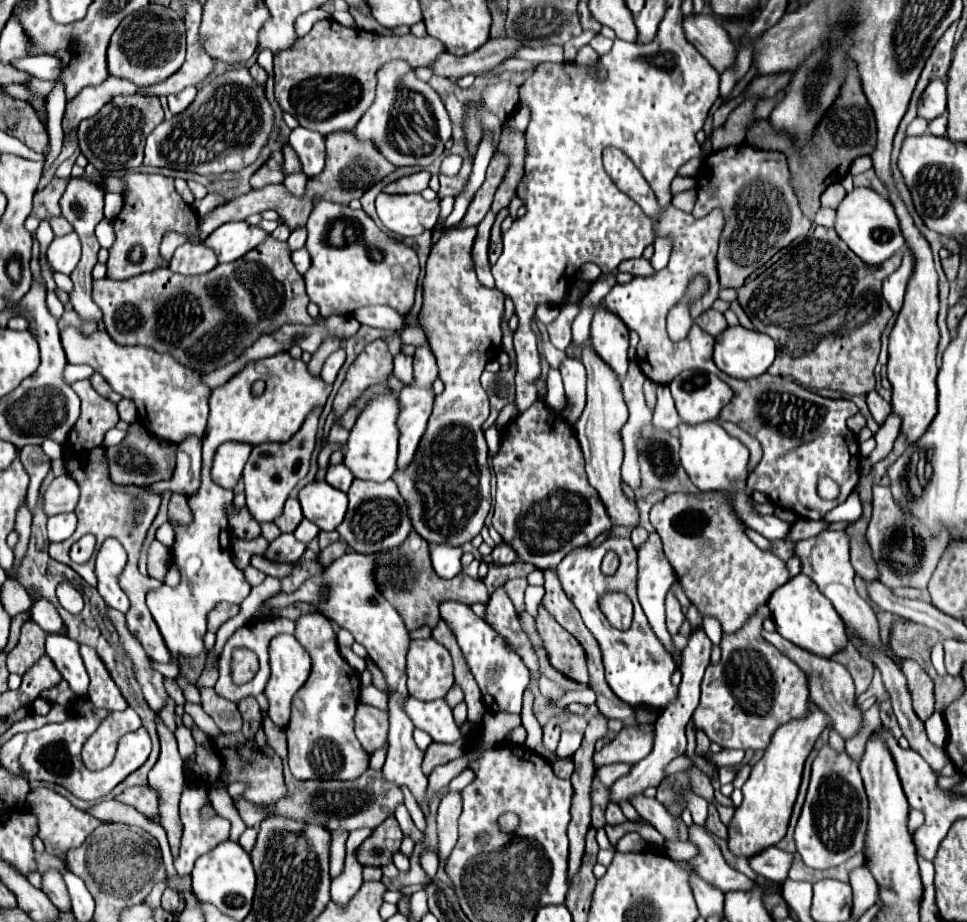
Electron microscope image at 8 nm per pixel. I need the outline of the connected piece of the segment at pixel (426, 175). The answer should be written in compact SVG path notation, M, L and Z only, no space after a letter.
M422 170L418 174L404 176L392 184L388 184L384 188L384 192L386 194L414 194L414 192L422 192L424 188L428 188L428 182L430 182L430 172Z

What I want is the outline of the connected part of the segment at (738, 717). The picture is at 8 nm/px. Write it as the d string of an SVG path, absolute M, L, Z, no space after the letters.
M764 604L738 632L724 634L720 642L720 662L708 664L706 668L700 706L696 708L692 722L710 738L710 742L716 742L722 748L764 750L782 724L802 720L810 714L806 674L762 638L762 622L768 616L770 608Z

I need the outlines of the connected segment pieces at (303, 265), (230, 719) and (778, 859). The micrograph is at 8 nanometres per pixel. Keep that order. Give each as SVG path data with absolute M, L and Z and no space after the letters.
M306 248L294 250L294 252L292 252L292 262L294 262L296 270L298 270L300 274L304 274L304 272L310 268L310 254L308 254L308 250L306 250Z
M202 688L202 708L206 714L212 716L212 720L216 722L216 726L226 734L234 734L236 730L240 730L242 726L242 714L238 710L236 704L216 696L214 688Z
M770 846L768 850L756 854L750 858L750 866L756 874L774 880L774 882L784 882L788 878L788 870L792 866L794 854L780 850L776 846Z

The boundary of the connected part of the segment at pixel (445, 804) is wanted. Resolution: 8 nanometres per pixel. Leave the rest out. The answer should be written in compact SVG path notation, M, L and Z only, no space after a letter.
M450 792L442 798L438 808L438 838L440 838L440 854L444 858L450 856L456 840L458 840L458 816L462 812L460 792Z

